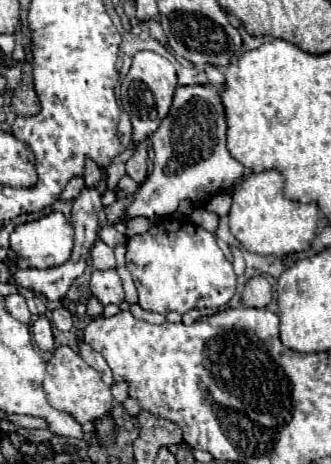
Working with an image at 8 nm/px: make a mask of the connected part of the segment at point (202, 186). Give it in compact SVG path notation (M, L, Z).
M211 84L179 86L167 118L161 122L159 130L149 138L149 142L155 150L153 172L149 174L145 184L141 184L133 202L123 212L125 220L135 216L171 216L183 200L205 206L213 194L231 188L245 172L245 166L239 164L225 146L225 110L219 90Z

